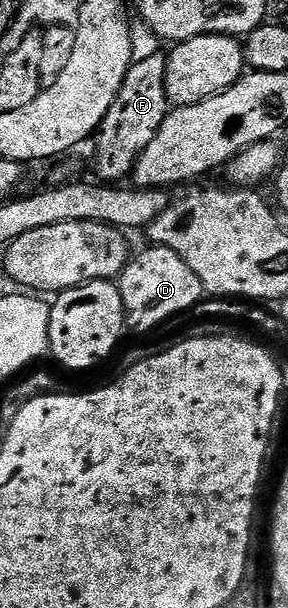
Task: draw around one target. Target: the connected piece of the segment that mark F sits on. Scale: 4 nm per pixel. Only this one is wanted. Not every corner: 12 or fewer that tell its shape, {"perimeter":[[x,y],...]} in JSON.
{"perimeter":[[164,52],[134,61],[92,138],[101,183],[132,174],[171,112]]}

